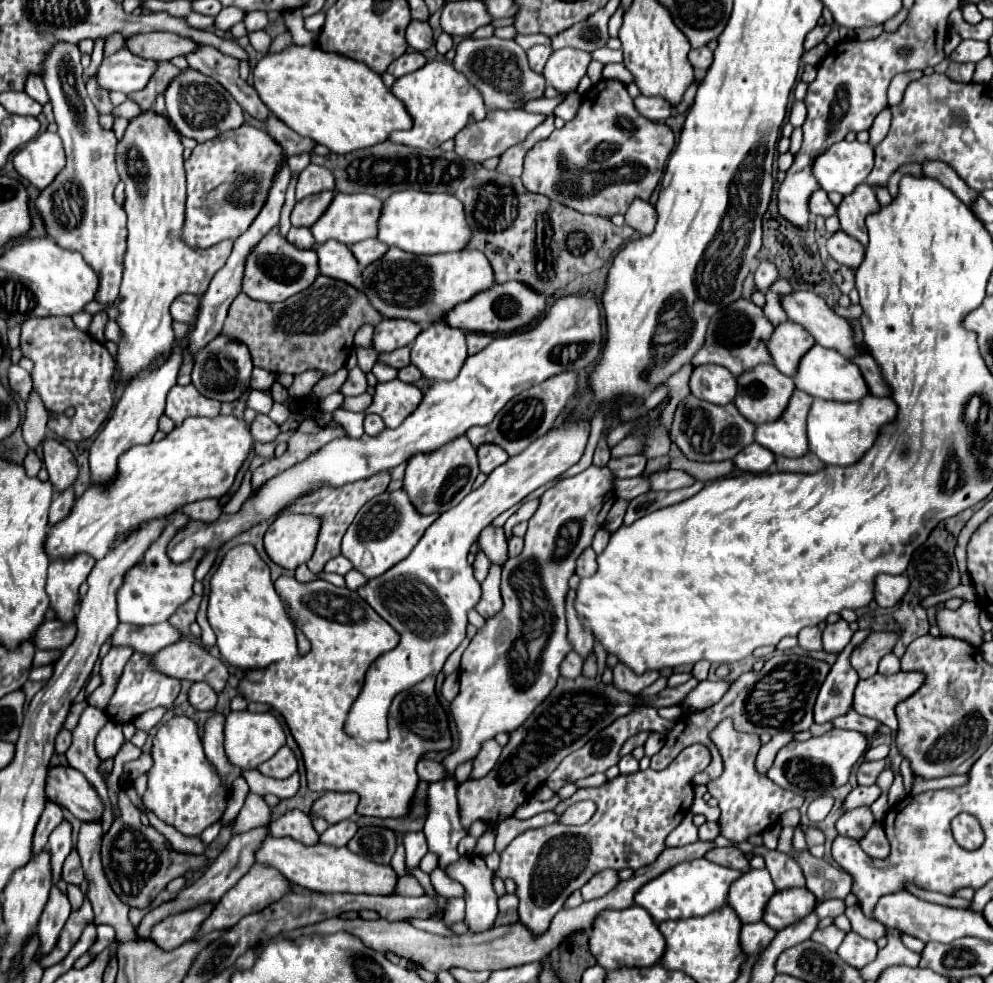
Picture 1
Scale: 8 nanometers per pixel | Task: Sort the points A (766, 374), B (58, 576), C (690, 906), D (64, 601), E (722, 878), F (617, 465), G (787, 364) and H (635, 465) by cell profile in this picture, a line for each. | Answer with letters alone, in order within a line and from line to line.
A
B D
C E
F H
G

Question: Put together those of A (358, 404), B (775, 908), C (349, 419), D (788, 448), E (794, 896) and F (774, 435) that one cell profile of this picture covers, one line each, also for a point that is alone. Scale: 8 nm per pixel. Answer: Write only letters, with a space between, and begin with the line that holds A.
A
B E
C
D F

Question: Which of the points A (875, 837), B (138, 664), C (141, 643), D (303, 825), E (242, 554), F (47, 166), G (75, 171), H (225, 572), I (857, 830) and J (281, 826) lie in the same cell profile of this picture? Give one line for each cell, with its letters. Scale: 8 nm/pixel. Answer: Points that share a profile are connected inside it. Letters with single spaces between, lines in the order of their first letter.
A
B
C
D J
E H
F
G
I

